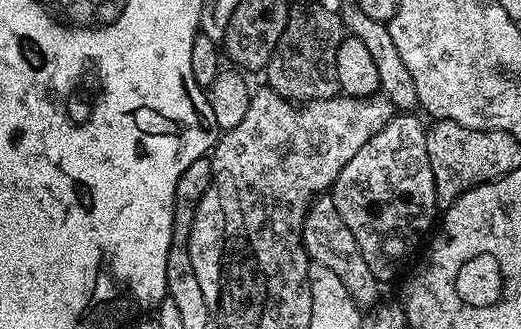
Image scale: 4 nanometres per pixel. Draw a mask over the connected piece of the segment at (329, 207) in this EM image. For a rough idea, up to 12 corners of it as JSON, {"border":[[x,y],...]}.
{"border":[[333,195],[306,212],[302,244],[360,306],[379,303],[380,282]]}

